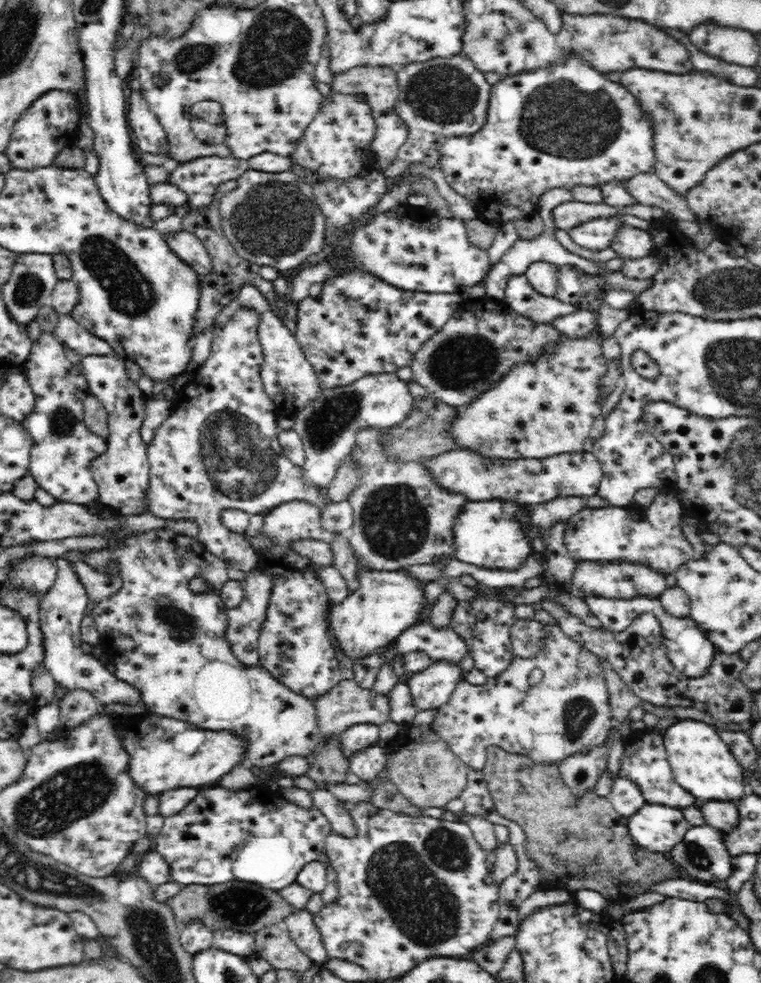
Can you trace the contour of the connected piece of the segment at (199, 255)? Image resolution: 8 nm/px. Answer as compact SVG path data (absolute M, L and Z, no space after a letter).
M182 229L179 232L167 233L164 237L174 254L187 262L199 276L211 273L213 266L209 252L195 234Z

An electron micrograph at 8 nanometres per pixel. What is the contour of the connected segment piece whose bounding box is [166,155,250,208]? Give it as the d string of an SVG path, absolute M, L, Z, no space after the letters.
M204 155L204 158L196 158L179 164L172 172L168 172L166 182L175 184L188 195L187 202L190 208L200 208L208 206L212 202L212 195L222 182L237 180L248 169L250 166L246 159L233 158L232 155L226 155L226 158L221 158L220 155Z

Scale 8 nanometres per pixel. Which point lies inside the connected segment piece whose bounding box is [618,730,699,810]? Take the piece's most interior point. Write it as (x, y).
(645, 762)

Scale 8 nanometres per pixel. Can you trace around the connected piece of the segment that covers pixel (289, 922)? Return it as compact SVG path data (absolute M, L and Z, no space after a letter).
M306 910L296 911L285 919L283 925L290 931L294 943L310 957L311 964L324 964L327 960L326 949L320 929L314 924L314 915Z

